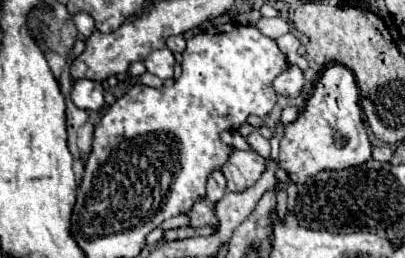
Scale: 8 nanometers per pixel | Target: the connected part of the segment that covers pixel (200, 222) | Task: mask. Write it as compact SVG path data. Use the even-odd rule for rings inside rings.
M206 198L200 200L200 202L196 202L196 204L192 206L192 210L188 212L188 216L190 216L190 226L208 226L208 224L218 226L218 220L216 220L216 214L214 214L214 212L216 212L216 210L214 210L214 204L208 202Z

